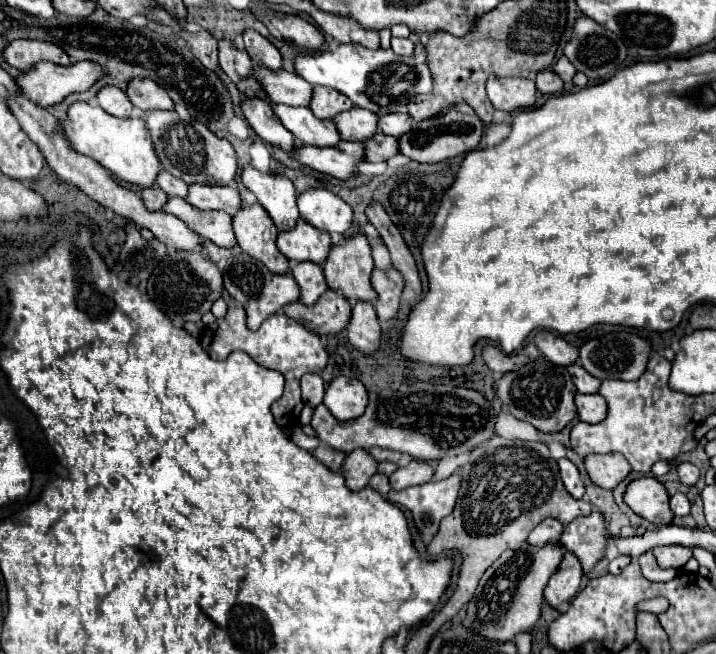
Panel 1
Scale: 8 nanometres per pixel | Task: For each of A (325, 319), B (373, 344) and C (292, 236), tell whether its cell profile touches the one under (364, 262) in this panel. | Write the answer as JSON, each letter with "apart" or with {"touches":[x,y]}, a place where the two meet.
{"A":{"touches":[341,294]},"B":{"touches":[363,300]},"C":{"touches":[327,256]}}

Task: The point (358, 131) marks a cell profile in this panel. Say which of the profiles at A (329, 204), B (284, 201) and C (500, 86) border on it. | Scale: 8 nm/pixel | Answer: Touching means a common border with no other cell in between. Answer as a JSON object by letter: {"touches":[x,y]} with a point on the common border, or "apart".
{"A":"apart","B":"apart","C":"apart"}

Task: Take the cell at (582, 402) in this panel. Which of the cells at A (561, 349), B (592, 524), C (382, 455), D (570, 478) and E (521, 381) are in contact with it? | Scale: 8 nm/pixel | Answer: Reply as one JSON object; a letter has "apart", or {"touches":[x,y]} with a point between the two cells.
{"A":"apart","B":"apart","C":"apart","D":"apart","E":{"touches":[576,406]}}

